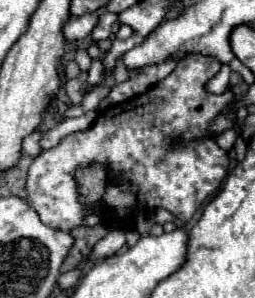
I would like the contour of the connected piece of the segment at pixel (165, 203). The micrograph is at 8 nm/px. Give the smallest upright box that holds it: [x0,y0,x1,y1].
[27,55,233,231]

